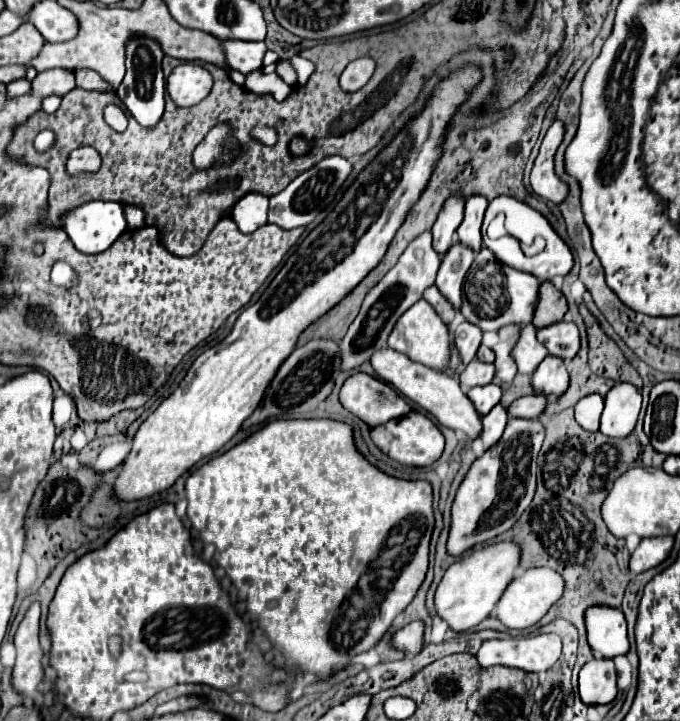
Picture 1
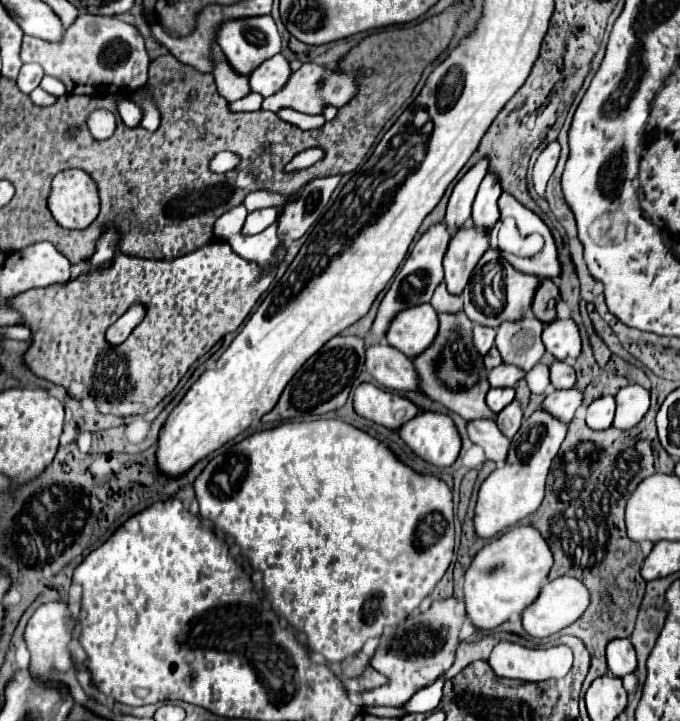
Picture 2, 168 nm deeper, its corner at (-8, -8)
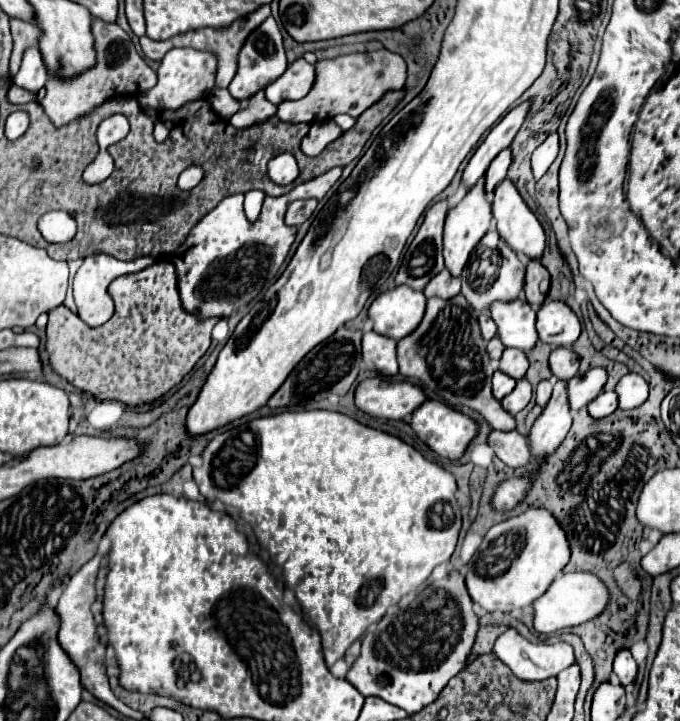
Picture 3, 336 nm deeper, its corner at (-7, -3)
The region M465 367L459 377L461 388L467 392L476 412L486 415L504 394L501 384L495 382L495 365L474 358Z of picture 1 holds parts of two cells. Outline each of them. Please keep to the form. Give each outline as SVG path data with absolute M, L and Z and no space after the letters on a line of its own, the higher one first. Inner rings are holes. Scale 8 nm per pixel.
M474 358L466 369L460 375L459 383L463 390L470 390L471 387L488 386L489 383L495 382L495 365L492 363L484 363Z
M497 382L489 383L488 386L471 387L466 392L476 412L481 416L488 414L495 405L499 404L498 402L504 394L501 384Z

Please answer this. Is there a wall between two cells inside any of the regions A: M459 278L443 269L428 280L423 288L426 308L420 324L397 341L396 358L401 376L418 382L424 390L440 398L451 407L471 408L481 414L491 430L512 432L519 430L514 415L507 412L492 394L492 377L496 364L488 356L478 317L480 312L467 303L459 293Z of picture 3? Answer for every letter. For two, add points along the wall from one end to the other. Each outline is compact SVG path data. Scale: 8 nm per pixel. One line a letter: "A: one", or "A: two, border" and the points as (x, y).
A: two, border (459, 293), (448, 299), (438, 296), (426, 299)

